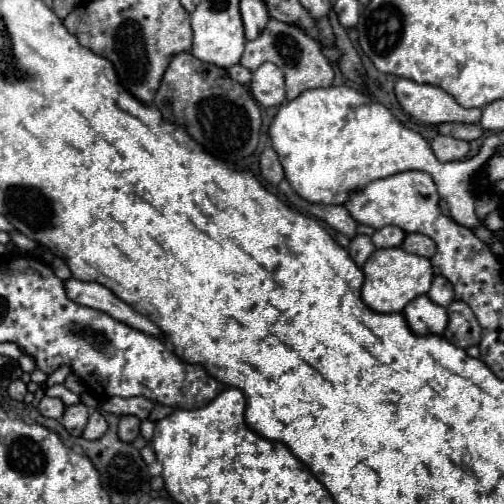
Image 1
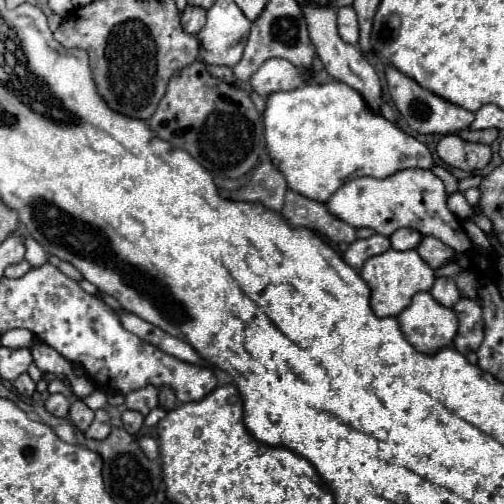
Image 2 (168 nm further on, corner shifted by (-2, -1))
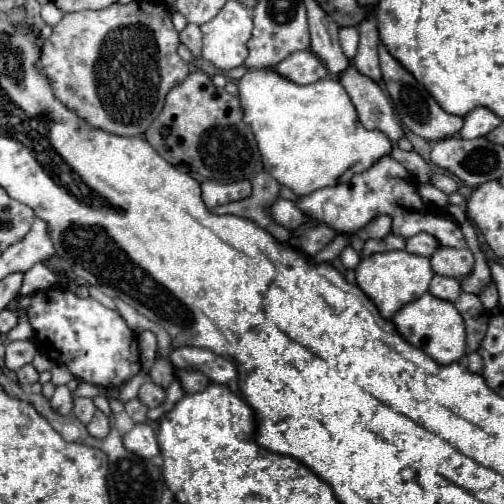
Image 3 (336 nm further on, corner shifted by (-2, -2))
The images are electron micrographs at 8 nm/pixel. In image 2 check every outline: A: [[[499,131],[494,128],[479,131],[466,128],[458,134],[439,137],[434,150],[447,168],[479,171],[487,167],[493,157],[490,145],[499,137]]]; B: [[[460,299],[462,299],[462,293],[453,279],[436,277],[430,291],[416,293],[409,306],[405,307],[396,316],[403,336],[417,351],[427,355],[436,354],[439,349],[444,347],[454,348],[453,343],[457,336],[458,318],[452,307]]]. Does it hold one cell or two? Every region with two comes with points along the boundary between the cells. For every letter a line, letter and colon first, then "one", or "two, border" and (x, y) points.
A: two, border (458, 133), (466, 140), (482, 142), (489, 146)
B: two, border (428, 291), (436, 300), (451, 308)

